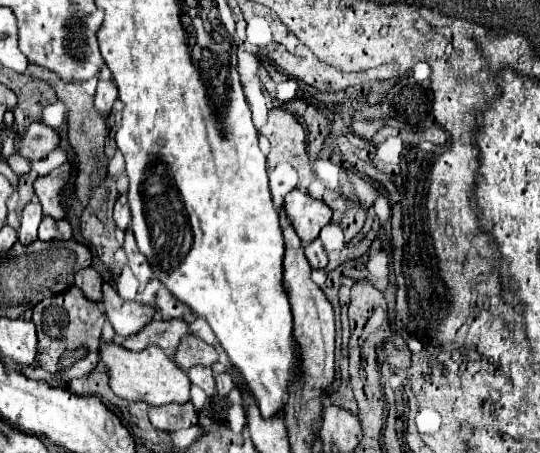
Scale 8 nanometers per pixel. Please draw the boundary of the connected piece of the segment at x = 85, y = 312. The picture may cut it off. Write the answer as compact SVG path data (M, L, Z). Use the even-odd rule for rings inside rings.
M76 285L64 293L42 299L34 307L32 321L38 331L38 367L48 373L60 373L62 381L84 377L96 369L100 361L100 329L104 325L104 313L98 303L86 299Z

